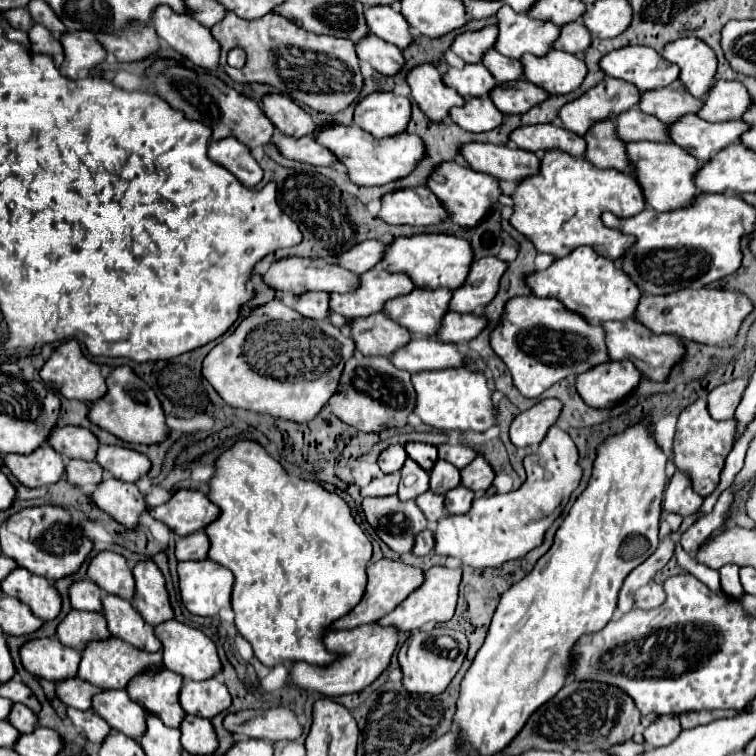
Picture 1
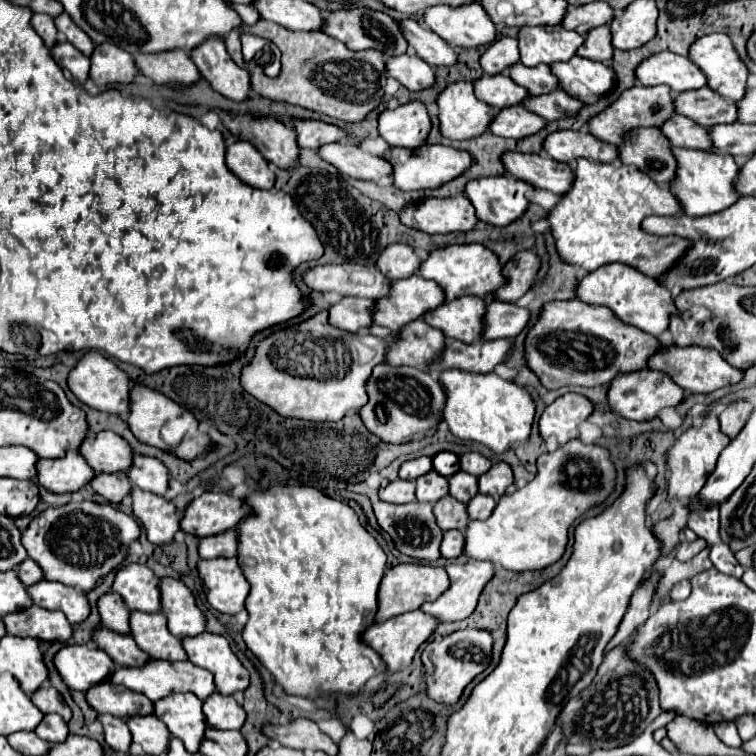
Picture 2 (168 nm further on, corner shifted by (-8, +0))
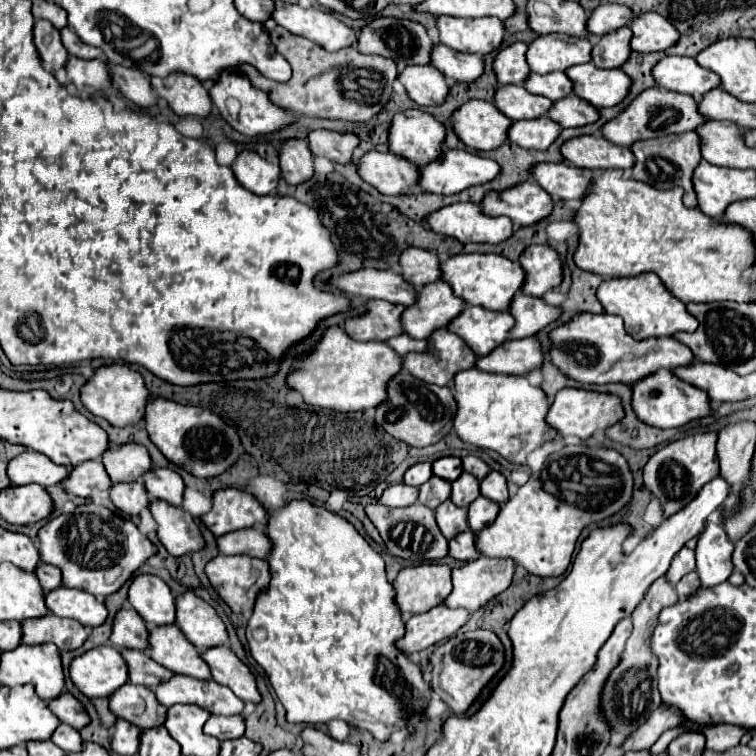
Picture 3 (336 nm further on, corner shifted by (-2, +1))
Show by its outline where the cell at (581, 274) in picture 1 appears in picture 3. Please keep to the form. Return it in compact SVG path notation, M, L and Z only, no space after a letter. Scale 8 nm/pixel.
M641 273L637 277L605 279L597 287L597 299L601 301L607 313L623 317L625 331L637 341L649 339L649 337L669 337L677 331L691 333L697 329L697 319L689 315L685 305L665 289L665 285L655 273Z

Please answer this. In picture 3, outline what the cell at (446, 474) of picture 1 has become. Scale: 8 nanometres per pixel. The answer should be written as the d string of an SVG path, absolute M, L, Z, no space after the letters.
M461 473L457 481L451 483L451 501L457 507L467 507L479 497L479 479L469 473Z

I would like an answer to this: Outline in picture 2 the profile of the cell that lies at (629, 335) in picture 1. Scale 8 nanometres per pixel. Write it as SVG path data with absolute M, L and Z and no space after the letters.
M667 346L667 354L659 354L649 362L649 368L665 372L669 378L673 378L675 384L679 384L689 394L709 394L719 388L737 384L743 380L743 370L737 370L729 366L715 350L703 350L703 348L679 348L679 346Z

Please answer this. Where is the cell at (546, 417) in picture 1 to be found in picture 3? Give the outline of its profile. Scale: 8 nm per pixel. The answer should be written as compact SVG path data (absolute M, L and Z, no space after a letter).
M565 387L565 389L561 389L555 395L555 401L549 407L549 413L547 413L545 421L561 437L577 435L581 439L589 439L593 435L593 431L597 431L597 429L605 431L607 427L611 427L613 423L617 423L621 417L623 417L623 409L621 409L621 401L617 397L611 397L607 393L593 393L593 391Z

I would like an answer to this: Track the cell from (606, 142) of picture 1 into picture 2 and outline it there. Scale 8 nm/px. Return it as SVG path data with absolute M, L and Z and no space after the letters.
M641 128L621 146L619 160L649 174L657 184L669 184L677 176L677 158L671 142L659 128Z

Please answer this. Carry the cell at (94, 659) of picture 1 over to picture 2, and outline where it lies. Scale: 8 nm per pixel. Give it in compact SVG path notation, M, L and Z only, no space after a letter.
M151 660L147 666L141 668L119 668L115 670L115 676L111 676L113 684L123 684L131 690L139 690L153 702L175 694L175 692L193 692L199 700L207 700L213 692L217 692L213 674L209 670L203 670L191 662L163 662L163 660Z

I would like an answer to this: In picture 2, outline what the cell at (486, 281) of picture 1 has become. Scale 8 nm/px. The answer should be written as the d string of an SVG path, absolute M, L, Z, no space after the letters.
M533 250L519 252L515 258L511 258L505 264L503 274L507 274L511 282L507 282L507 286L503 286L503 290L499 290L495 298L503 302L517 302L523 294L527 294L535 286L539 268L541 268L541 258Z

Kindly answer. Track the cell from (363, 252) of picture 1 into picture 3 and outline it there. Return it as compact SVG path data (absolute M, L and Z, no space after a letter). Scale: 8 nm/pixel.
M405 249L405 253L401 253L399 267L405 281L409 281L415 289L437 281L441 275L437 255L425 249Z

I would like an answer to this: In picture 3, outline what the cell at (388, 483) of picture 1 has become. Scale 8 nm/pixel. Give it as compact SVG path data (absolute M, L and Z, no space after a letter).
M405 483L389 485L381 495L381 503L387 507L407 507L417 501L417 495L419 495L417 487L409 487Z

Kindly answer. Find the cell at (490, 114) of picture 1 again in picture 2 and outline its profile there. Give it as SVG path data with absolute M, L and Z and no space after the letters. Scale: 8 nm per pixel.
M511 106L511 110L499 110L495 122L491 124L491 134L503 138L527 138L543 130L545 118L525 110L523 106Z

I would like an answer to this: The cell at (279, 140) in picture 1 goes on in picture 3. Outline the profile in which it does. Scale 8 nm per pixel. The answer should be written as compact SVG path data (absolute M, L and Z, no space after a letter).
M367 151L357 161L359 177L385 195L405 195L413 191L419 179L419 169L393 153Z

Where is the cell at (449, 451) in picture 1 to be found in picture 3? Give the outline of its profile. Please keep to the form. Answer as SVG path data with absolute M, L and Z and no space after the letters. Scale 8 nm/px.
M467 455L463 457L463 469L471 475L475 475L477 479L483 479L487 473L489 473L489 465L485 461L481 461L479 457L475 455Z

